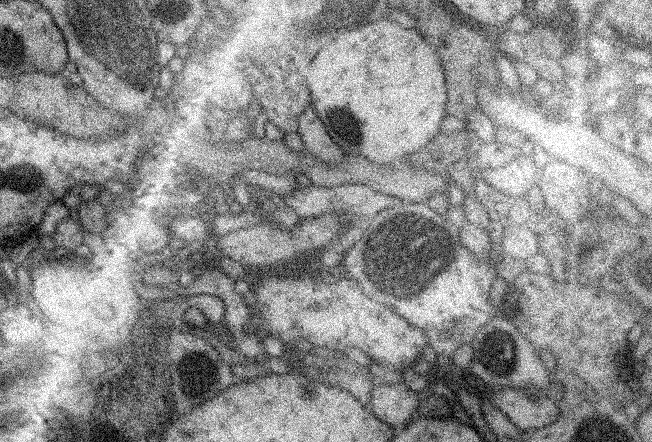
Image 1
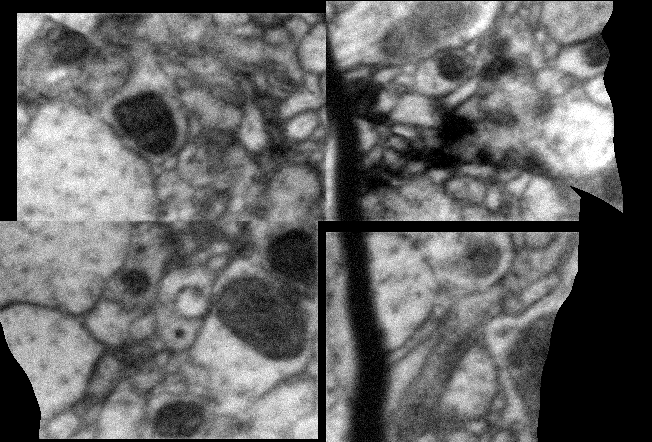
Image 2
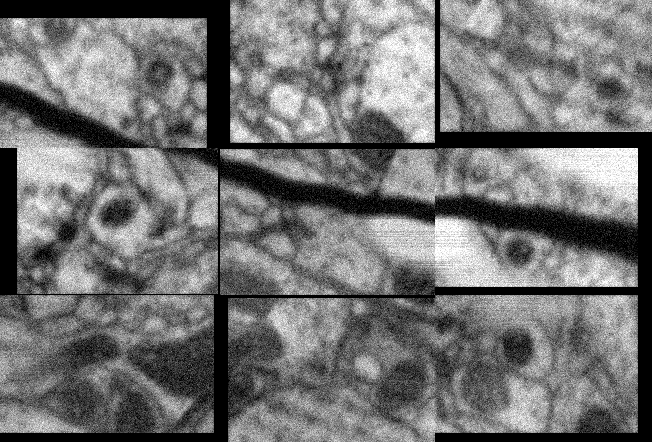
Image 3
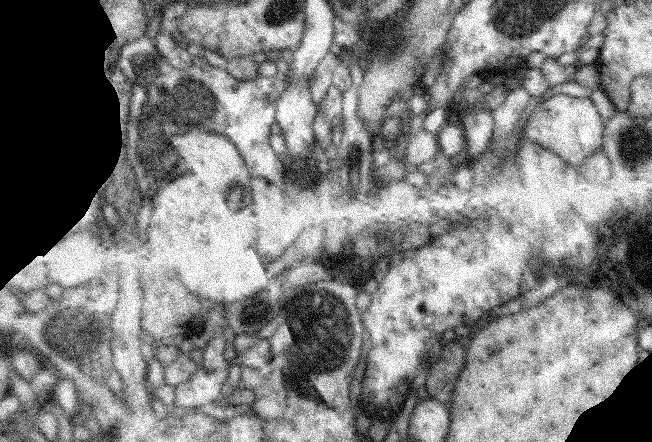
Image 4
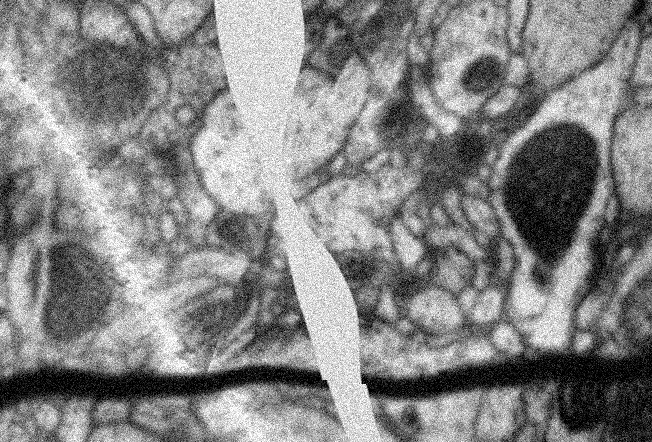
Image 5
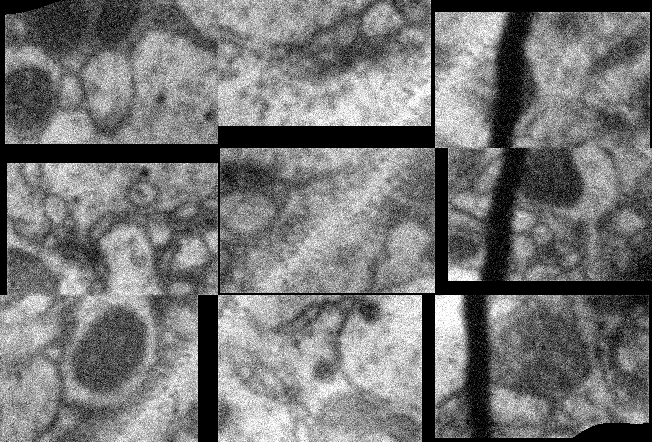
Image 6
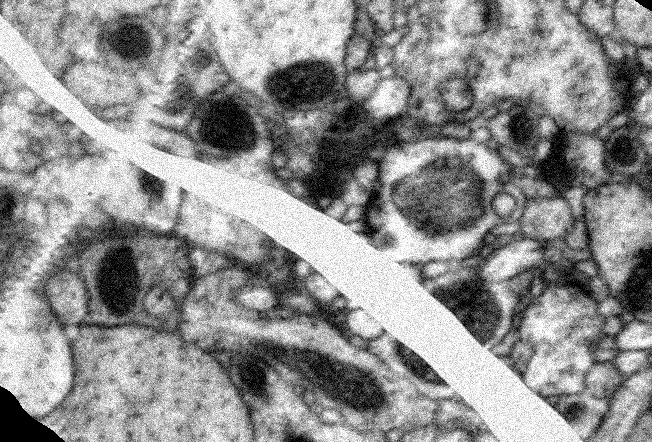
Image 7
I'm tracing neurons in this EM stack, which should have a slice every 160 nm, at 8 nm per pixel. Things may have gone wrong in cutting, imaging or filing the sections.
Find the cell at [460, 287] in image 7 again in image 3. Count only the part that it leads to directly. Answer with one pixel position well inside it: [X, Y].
[117, 215]

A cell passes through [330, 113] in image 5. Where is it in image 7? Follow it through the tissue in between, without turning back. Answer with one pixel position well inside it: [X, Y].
[283, 35]

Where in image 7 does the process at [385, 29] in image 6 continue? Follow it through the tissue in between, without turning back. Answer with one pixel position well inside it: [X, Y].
[67, 293]

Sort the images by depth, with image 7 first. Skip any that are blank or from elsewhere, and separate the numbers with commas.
7, 3, 2, 1, 4, 6, 5

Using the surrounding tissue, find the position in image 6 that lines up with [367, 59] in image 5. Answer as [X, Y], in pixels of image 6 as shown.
[366, 401]

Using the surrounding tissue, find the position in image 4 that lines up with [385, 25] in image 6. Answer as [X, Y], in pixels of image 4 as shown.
[429, 411]

